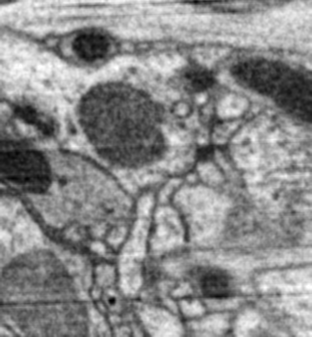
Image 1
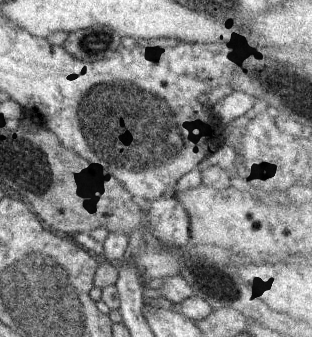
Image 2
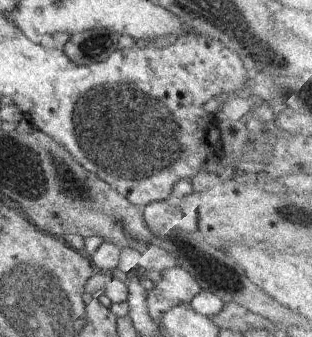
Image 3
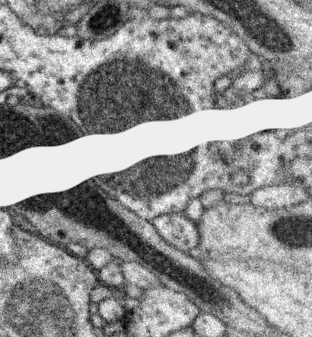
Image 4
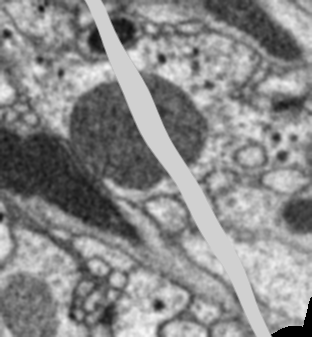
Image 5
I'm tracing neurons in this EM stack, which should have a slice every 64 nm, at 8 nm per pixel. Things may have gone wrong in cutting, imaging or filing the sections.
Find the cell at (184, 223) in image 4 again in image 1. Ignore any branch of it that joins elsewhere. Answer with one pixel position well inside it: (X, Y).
(169, 235)

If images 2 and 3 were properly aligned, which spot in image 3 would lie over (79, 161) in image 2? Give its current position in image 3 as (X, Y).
(73, 166)

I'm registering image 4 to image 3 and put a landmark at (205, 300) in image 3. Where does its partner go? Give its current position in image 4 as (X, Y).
(201, 323)

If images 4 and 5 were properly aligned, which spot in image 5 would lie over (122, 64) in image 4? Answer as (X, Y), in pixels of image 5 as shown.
(113, 90)

